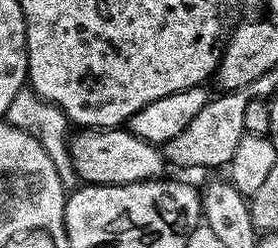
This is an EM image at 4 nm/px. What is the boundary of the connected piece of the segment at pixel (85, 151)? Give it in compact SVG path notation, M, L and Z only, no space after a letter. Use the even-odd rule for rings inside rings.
M109 127L76 130L70 136L69 150L73 169L87 185L129 185L157 179L164 174L162 150L156 144L141 141L141 137L126 129Z

